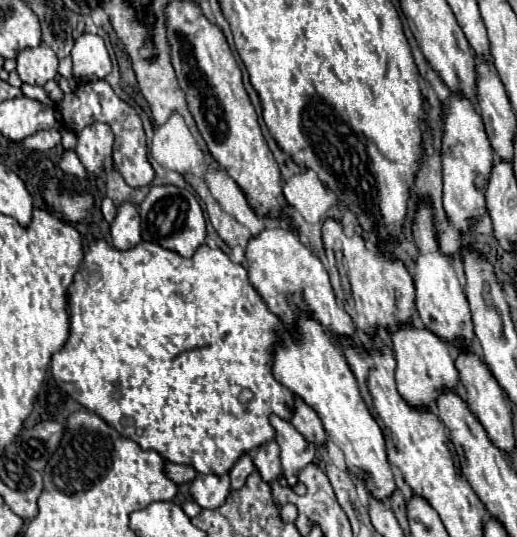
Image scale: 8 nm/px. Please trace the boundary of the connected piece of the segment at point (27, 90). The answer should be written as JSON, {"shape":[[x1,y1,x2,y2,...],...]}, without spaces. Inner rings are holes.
{"shape":[[22,84,22,94,24,96,28,96,28,98,36,98,38,102,44,102,44,104,52,104,52,100,46,96,46,92,44,92,44,88,40,88,40,86,32,86,32,84]]}

